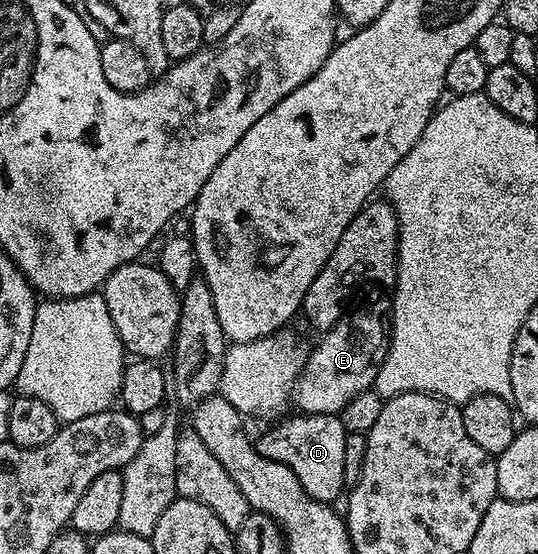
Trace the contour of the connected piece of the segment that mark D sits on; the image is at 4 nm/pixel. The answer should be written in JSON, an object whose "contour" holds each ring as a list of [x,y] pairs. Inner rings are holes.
{"contour":[[[296,414],[295,419],[287,419],[277,424],[271,431],[265,431],[261,436],[256,436],[255,446],[259,454],[271,461],[279,461],[279,465],[287,465],[299,477],[299,485],[315,501],[332,504],[335,497],[346,490],[343,477],[343,445],[347,434],[347,426],[341,420],[340,414],[335,415],[307,415]]]}

